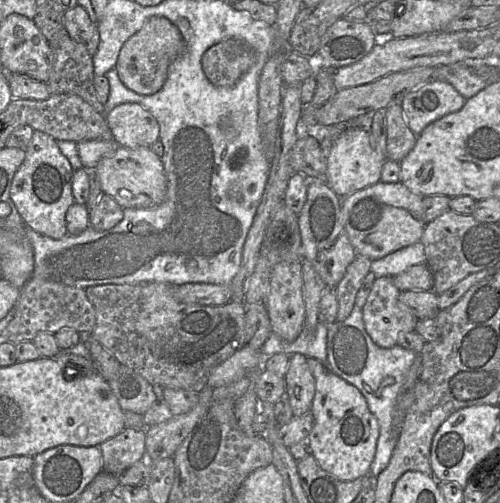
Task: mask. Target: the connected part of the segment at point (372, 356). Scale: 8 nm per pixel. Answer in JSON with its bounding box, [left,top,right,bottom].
[328,305,418,476]

